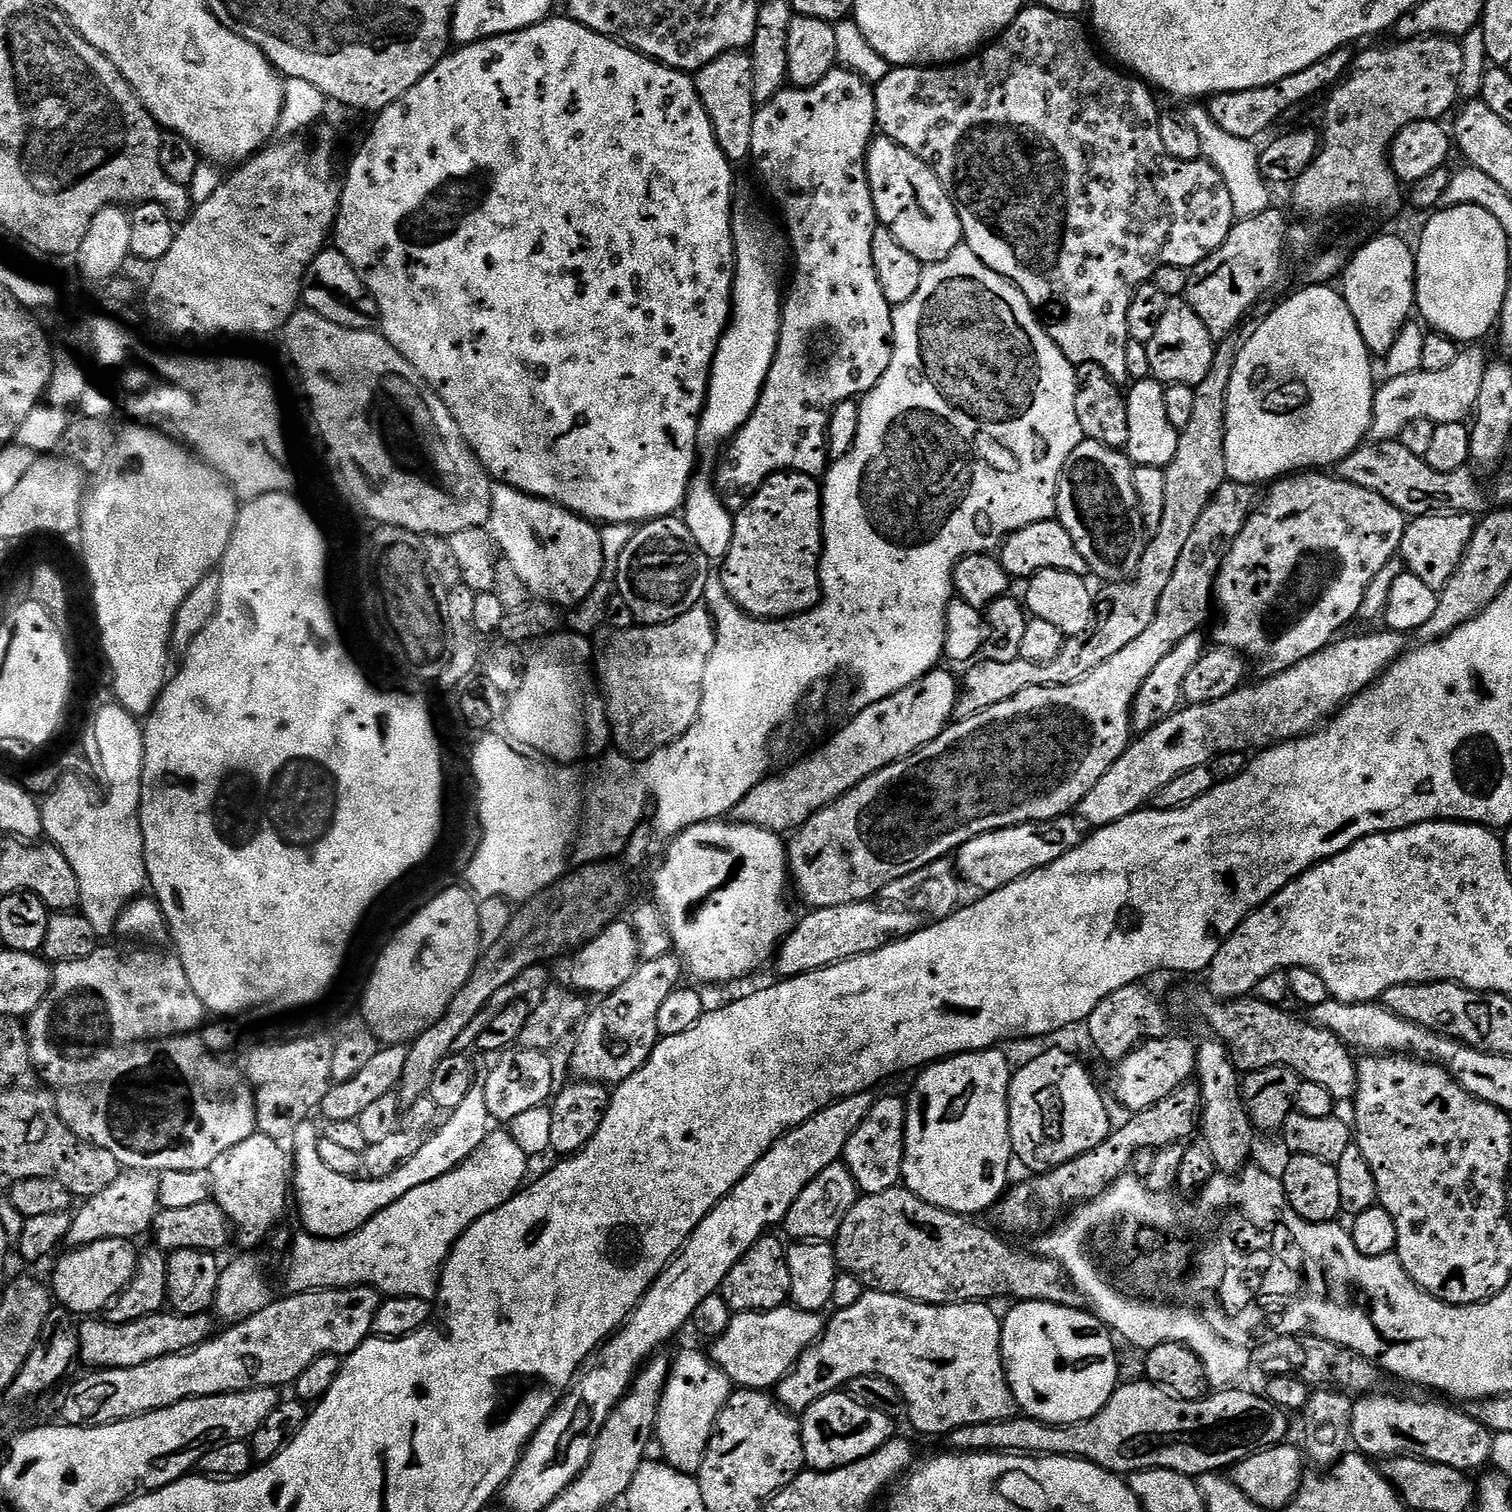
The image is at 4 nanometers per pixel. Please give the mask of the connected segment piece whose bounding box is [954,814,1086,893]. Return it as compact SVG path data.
M1075 815L1059 816L1037 824L1019 824L970 838L954 856L954 867L965 885L973 884L981 893L993 892L1050 862L1058 862L1082 843L1086 828Z

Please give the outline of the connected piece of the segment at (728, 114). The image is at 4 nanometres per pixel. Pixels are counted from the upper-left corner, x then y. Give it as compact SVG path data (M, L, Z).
M747 51L727 52L706 67L699 69L698 87L704 105L712 116L716 134L720 137L725 151L730 154L737 152L747 157L752 150L752 135L754 134L754 118L758 101L754 92L756 82L755 63Z

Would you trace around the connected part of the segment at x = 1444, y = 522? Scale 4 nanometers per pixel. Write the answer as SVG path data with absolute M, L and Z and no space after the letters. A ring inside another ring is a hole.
M1437 512L1430 516L1409 519L1399 551L1405 569L1422 578L1426 586L1437 590L1444 588L1458 570L1476 526L1477 521L1466 512Z

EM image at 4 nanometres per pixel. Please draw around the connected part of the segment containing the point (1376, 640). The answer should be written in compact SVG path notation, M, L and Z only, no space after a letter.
M1383 631L1372 632L1369 636L1345 635L1326 645L1321 652L1315 652L1313 656L1290 666L1285 672L1261 679L1261 684L1249 683L1247 686L1241 686L1226 698L1218 698L1209 704L1188 704L1181 707L1166 717L1161 724L1155 724L1151 730L1133 739L1122 758L1118 758L1118 762L1114 762L1114 766L1110 766L1110 770L1106 770L1106 774L1098 778L1098 783L1091 788L1090 794L1082 798L1078 809L1079 819L1093 829L1105 828L1141 811L1151 801L1152 796L1158 794L1158 790L1162 790L1166 782L1174 782L1178 774L1186 774L1186 770L1194 770L1194 766L1211 765L1212 759L1222 752L1247 753L1248 748L1263 750L1286 740L1299 740L1301 736L1317 731L1357 694L1371 688L1397 658L1409 651L1409 637L1405 633Z

